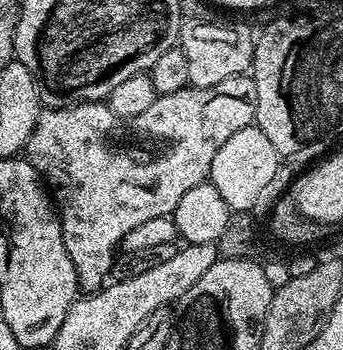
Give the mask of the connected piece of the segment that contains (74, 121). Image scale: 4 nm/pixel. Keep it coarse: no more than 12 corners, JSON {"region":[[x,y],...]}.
{"region":[[249,74],[43,110],[24,155],[79,288],[255,119]]}

